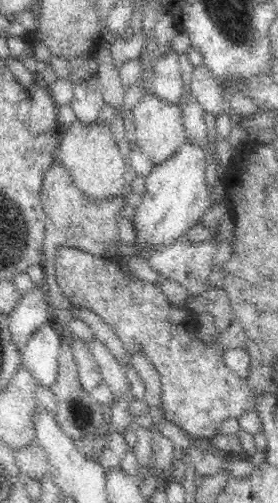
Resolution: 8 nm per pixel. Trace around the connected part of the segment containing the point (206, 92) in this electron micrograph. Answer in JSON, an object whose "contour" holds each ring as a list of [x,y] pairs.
{"contour":[[[205,64],[198,65],[193,70],[190,88],[208,116],[217,116],[228,109],[229,103],[223,99],[222,90],[218,85],[218,78]]]}

